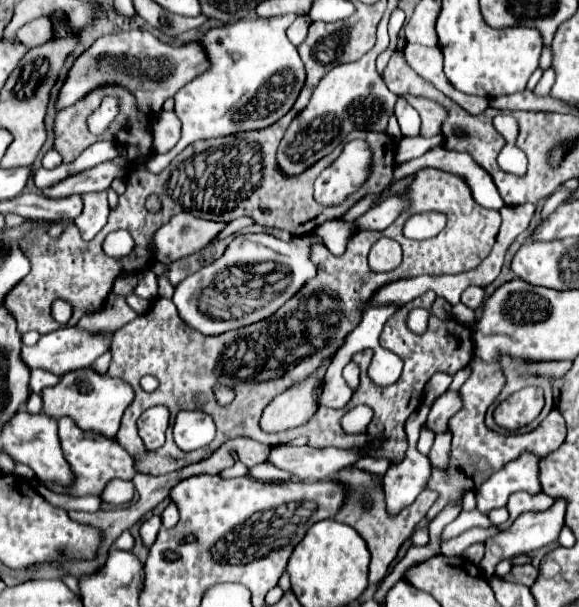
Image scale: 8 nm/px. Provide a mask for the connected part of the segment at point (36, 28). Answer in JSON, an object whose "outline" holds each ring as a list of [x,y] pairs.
{"outline":[[[47,17],[46,19],[34,19],[20,28],[17,32],[17,36],[23,42],[25,42],[26,36],[35,36],[35,40],[42,40],[41,43],[37,42],[31,47],[31,49],[35,49],[35,47],[39,47],[39,45],[51,41],[53,38],[52,24]]]}

